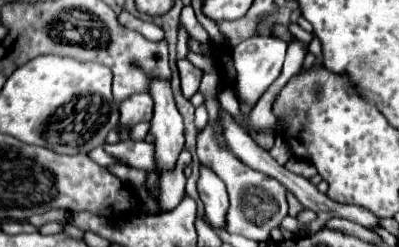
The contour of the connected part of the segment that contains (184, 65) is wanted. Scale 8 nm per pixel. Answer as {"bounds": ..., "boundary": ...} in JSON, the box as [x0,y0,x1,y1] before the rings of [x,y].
{"bounds":[178,59,202,99],"boundary":[[[188,59],[178,61],[178,71],[180,71],[180,81],[182,81],[182,95],[186,99],[190,99],[198,91],[202,71],[198,67],[194,67]]]}

